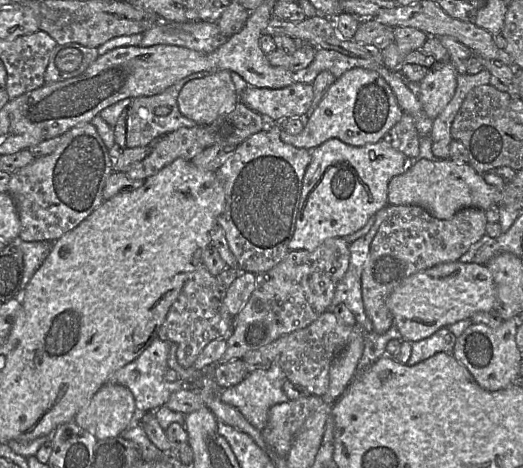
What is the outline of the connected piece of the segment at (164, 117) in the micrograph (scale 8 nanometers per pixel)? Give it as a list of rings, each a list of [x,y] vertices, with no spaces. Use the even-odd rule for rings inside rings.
[[[196,72],[176,82],[160,93],[133,98],[127,109],[127,147],[147,146],[157,137],[163,137],[183,127],[190,128],[198,125],[180,112],[178,96],[184,85],[189,81],[205,77],[211,73],[214,72]]]

